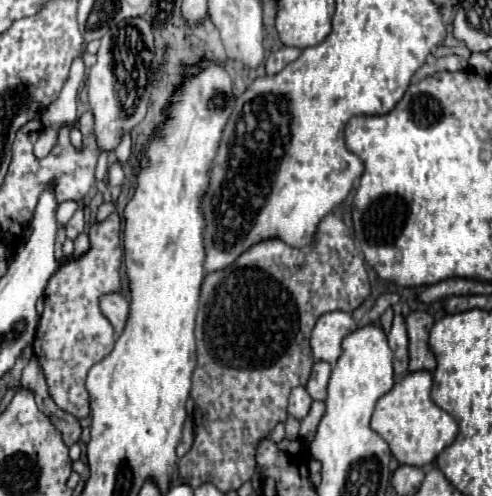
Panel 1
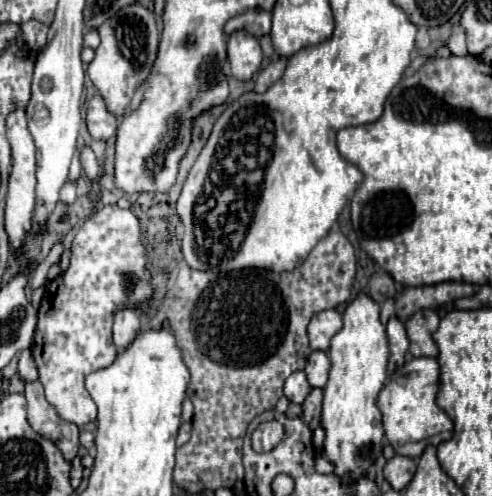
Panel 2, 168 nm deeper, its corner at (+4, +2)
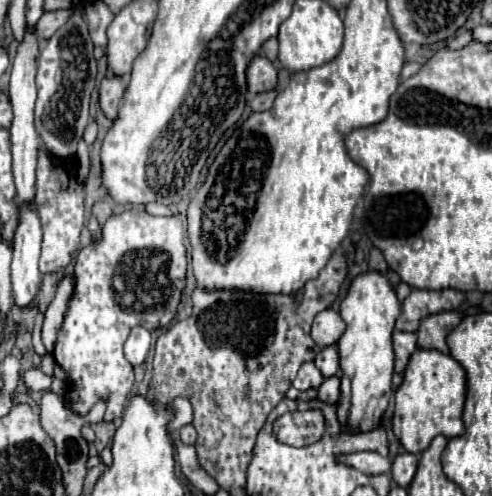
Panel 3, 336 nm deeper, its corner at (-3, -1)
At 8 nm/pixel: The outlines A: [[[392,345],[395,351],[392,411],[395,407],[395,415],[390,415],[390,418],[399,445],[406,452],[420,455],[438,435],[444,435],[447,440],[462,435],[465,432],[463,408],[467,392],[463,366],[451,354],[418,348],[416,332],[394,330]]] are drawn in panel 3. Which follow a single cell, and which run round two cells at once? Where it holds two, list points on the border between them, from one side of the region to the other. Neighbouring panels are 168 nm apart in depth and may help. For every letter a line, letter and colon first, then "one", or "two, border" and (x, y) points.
A: two, border (417, 347), (408, 358), (401, 382), (395, 390)

